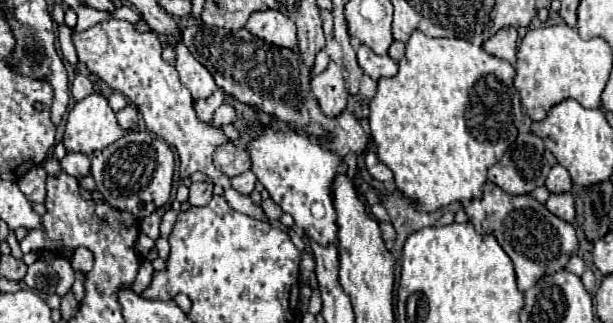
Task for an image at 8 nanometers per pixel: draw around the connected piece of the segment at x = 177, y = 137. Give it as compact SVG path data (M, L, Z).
M106 19L86 31L74 31L72 43L76 47L78 61L84 63L90 73L98 75L110 89L126 95L130 99L130 103L138 107L148 131L160 135L162 139L166 139L168 145L176 147L176 151L180 155L180 177L182 179L190 177L196 171L202 171L212 179L214 185L224 187L224 193L226 193L224 197L236 211L246 213L254 219L266 221L266 215L262 213L262 209L256 207L250 197L244 197L238 191L234 191L230 185L230 179L212 165L214 149L228 141L218 127L234 123L234 119L236 119L234 109L228 105L222 105L214 113L210 123L198 121L198 133L194 133L196 113L194 113L190 91L186 91L186 87L182 87L182 83L178 79L178 71L172 65L162 61L162 57L160 57L162 47L160 47L156 35L138 33L138 31L134 31L134 27L128 21Z

